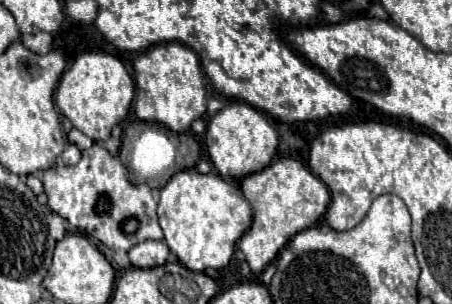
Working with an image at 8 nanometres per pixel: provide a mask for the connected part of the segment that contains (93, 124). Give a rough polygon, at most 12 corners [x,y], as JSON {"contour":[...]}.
{"contour":[[80,54],[54,98],[74,128],[108,140],[134,80],[118,58]]}

